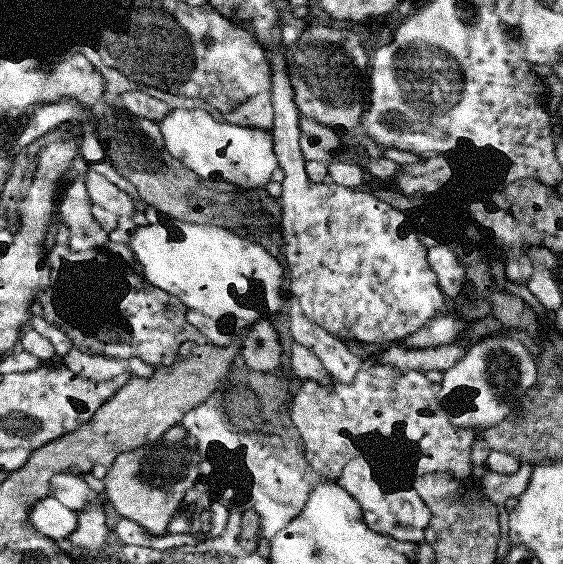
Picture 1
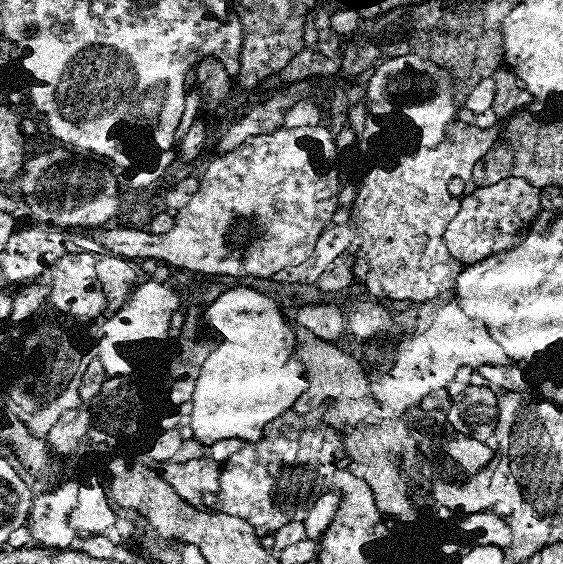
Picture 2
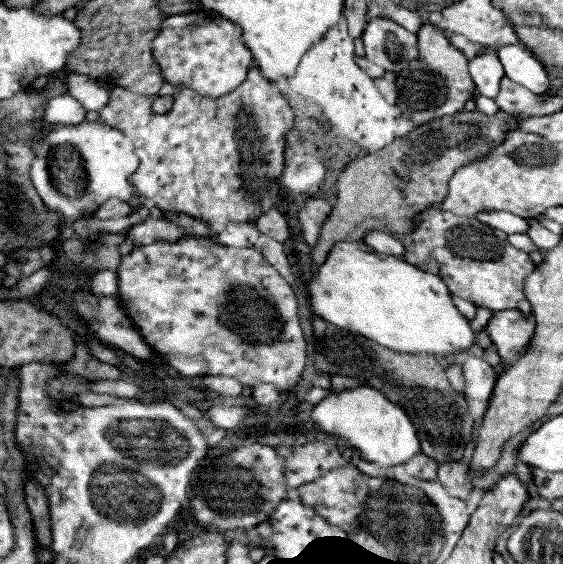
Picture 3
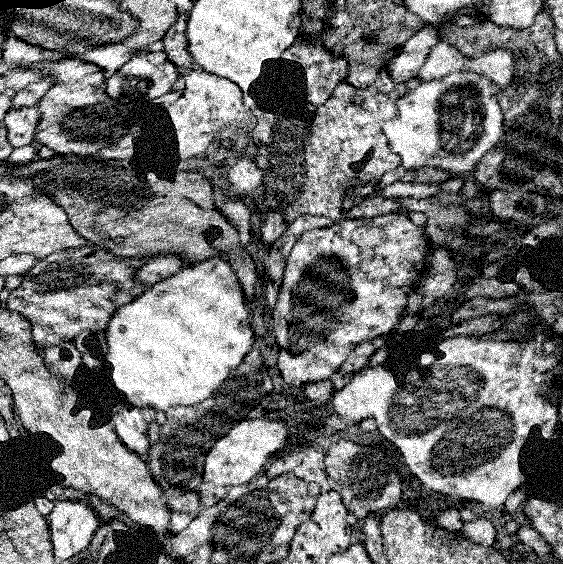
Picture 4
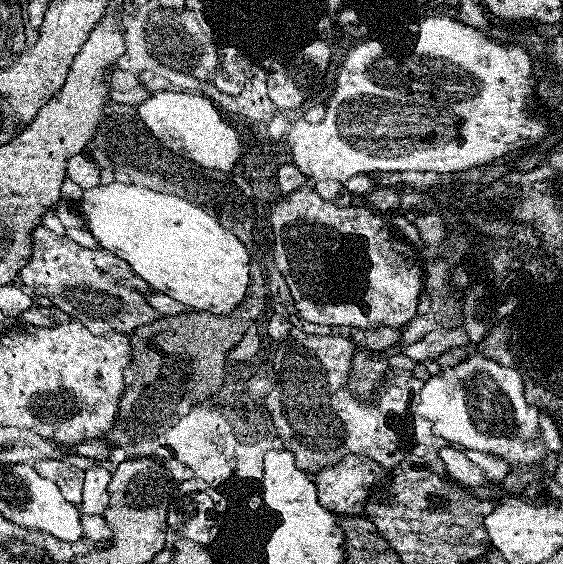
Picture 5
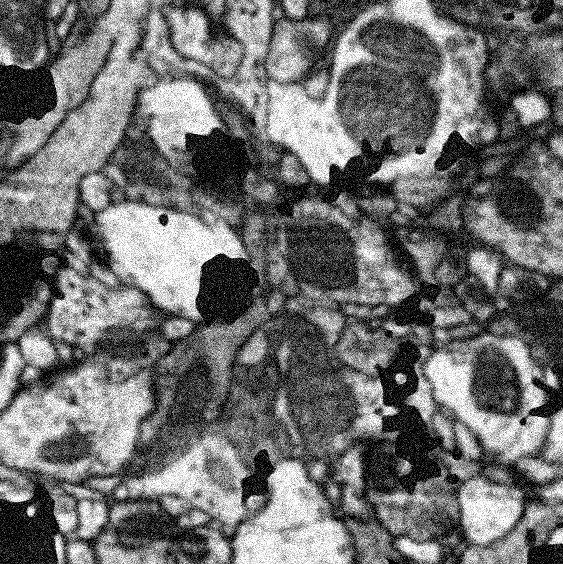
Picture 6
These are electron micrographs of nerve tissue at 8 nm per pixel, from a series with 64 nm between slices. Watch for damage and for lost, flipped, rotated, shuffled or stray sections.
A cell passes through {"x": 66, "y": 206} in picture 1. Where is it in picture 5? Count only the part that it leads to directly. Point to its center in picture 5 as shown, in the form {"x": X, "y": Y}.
{"x": 50, "y": 222}

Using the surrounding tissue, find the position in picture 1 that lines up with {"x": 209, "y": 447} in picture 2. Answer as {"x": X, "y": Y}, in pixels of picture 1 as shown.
{"x": 116, "y": 240}

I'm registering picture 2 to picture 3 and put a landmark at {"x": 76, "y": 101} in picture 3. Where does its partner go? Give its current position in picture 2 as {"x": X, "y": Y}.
{"x": 488, "y": 109}

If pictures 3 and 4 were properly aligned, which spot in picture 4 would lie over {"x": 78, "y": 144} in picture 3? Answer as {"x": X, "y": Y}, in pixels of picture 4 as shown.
{"x": 442, "y": 101}

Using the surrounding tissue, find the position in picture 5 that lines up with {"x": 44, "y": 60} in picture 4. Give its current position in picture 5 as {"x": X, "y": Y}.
{"x": 124, "y": 563}

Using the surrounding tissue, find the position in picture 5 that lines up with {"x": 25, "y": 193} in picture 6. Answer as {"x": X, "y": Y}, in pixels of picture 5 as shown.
{"x": 14, "y": 170}

